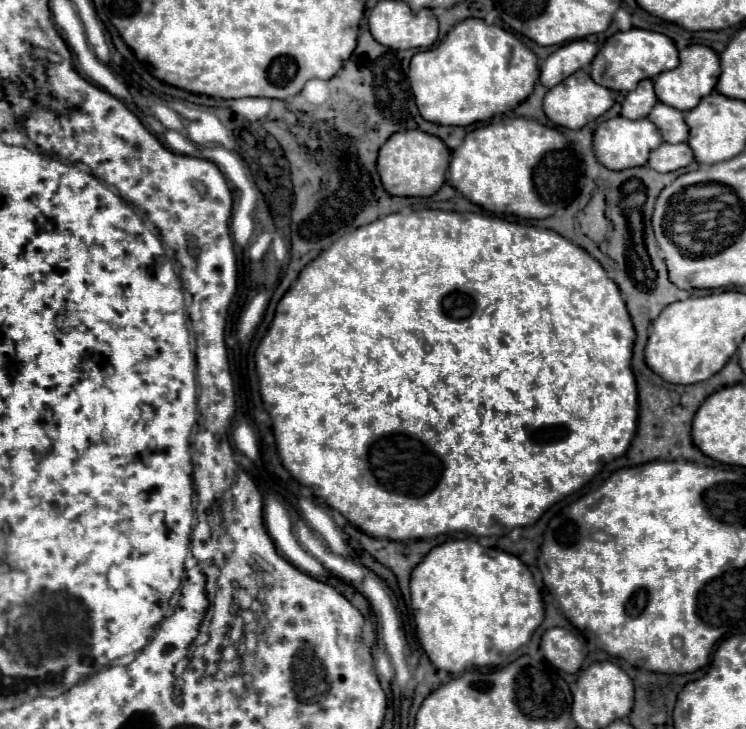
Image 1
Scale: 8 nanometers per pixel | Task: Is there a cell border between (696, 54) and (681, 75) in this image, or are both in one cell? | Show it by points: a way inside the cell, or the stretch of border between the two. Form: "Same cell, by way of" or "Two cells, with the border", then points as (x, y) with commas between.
Same cell, by way of (692, 65)

